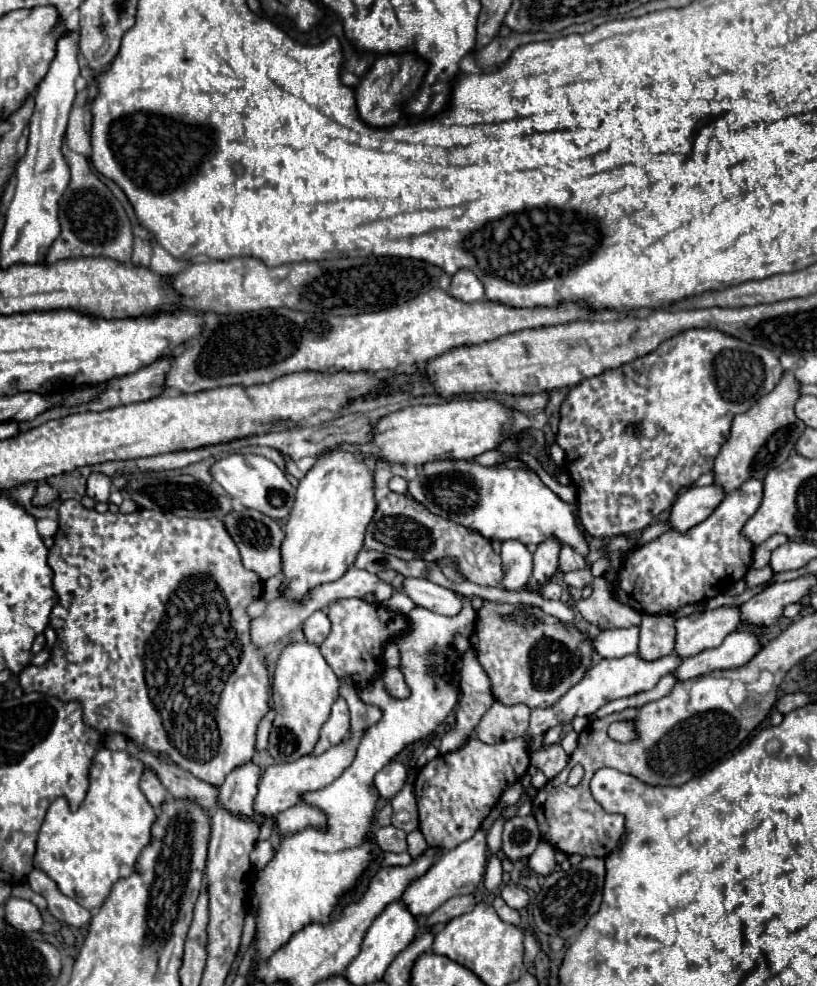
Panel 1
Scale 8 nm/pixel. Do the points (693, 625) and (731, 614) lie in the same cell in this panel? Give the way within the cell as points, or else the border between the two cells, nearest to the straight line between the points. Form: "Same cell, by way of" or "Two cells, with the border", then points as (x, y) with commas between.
Same cell, by way of (712, 619)

